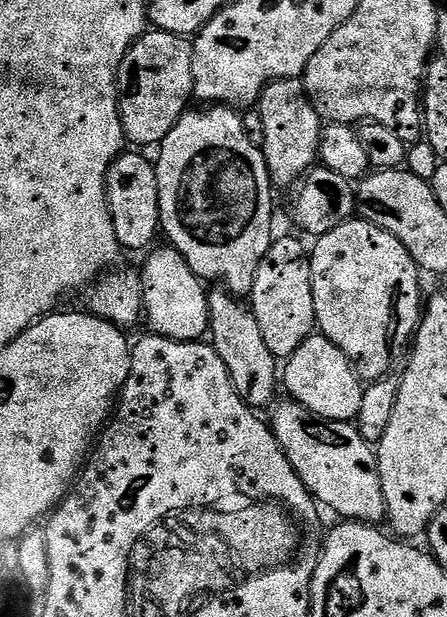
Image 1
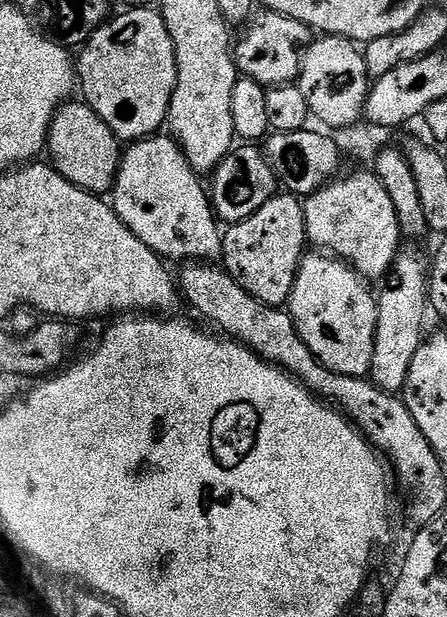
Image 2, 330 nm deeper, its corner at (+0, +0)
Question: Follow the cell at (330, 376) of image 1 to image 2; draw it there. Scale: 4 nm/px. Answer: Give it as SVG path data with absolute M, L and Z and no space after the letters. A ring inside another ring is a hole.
M308 254L300 261L286 310L318 362L338 374L367 377L372 371L380 306L368 288L369 281L358 275L351 264L331 254Z

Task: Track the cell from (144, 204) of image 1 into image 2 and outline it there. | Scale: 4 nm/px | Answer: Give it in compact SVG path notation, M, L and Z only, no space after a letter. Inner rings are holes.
M65 102L56 112L56 119L52 122L52 128L48 132L46 145L50 163L62 178L74 182L82 190L92 192L95 196L103 197L111 193L116 185L116 175L120 169L122 155L122 141L98 118L98 114L83 102Z

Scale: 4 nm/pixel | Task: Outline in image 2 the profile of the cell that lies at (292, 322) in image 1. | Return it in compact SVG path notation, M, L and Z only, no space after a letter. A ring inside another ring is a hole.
M291 194L272 196L270 202L266 202L266 206L262 206L262 210L250 214L250 218L246 218L242 222L231 225L223 233L223 237L222 267L236 279L238 286L242 286L242 290L246 290L246 294L258 298L258 302L266 302L275 308L287 305L300 269L300 261L306 255L303 203Z

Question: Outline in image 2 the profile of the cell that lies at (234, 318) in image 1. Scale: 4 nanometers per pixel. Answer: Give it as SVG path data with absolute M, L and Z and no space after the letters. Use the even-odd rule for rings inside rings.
M171 135L149 136L123 149L110 203L120 221L165 261L216 262L224 251L224 237L209 189L200 180Z

